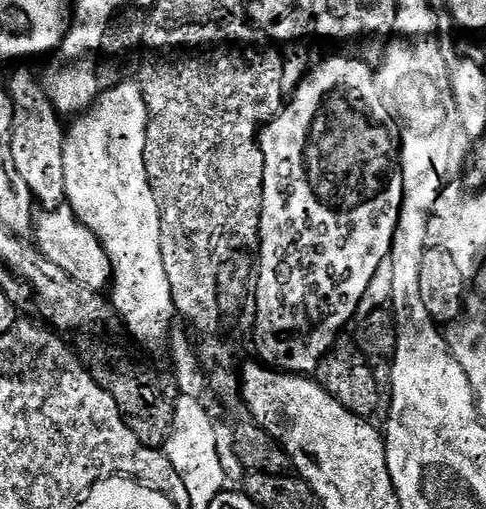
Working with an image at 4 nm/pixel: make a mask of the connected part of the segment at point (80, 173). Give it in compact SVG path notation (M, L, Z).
M136 80L125 81L122 85L116 85L113 89L104 90L93 102L91 108L84 115L78 116L77 121L72 126L68 126L65 135L65 146L63 147L63 176L67 182L67 191L65 199L75 215L91 229L99 239L106 255L113 265L112 282L109 287L109 300L113 310L118 318L123 319L130 335L139 343L145 345L146 349L157 353L162 347L165 339L168 337L174 319L177 319L177 312L174 307L174 297L171 291L171 279L167 279L167 271L163 267L163 251L161 250L161 212L155 203L155 195L151 191L151 183L147 179L147 167L145 166L145 148L147 147L147 135L149 134L149 109L145 106L145 90Z

